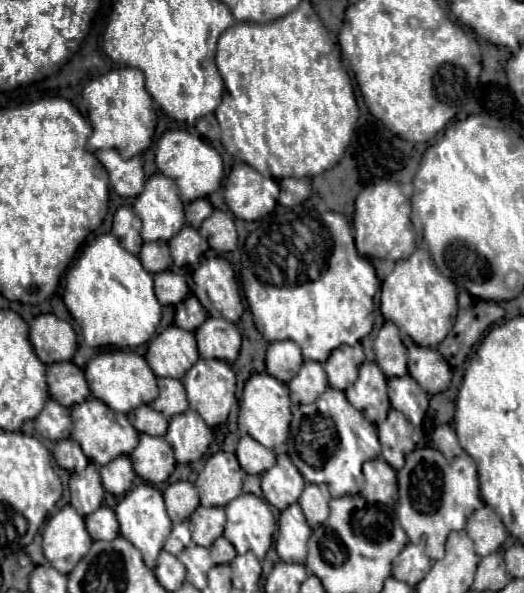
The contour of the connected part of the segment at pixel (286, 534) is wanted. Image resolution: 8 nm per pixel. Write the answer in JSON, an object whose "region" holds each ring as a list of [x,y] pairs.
{"region":[[[298,504],[288,506],[278,520],[278,536],[276,536],[278,556],[284,562],[304,564],[310,534],[312,534],[312,530],[310,530],[300,506]]]}

